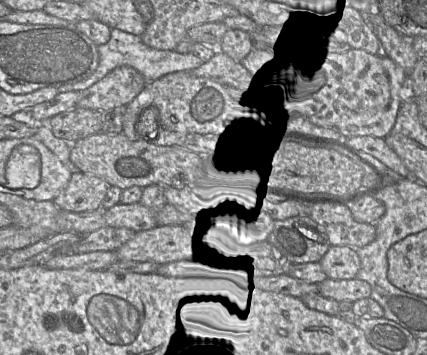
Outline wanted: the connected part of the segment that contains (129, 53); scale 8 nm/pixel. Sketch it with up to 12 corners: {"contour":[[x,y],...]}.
{"contour":[[111,28],[99,64],[73,84],[82,92],[119,66],[147,83],[204,63],[194,53],[157,50],[140,36]]}

